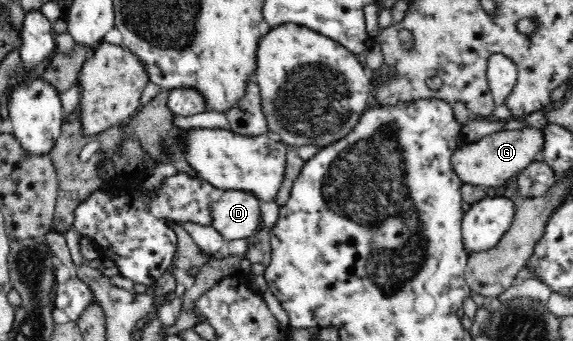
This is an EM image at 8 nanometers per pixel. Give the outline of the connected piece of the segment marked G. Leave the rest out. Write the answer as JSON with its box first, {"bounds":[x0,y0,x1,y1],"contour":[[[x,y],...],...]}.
{"bounds":[451,126,543,186],"contour":[[[526,126],[521,130],[503,130],[501,132],[495,132],[488,136],[480,136],[479,140],[462,140],[455,148],[455,152],[451,154],[451,169],[455,172],[455,175],[459,176],[459,179],[465,184],[474,184],[483,186],[501,186],[503,182],[509,182],[511,176],[515,176],[528,164],[535,161],[537,152],[543,150],[543,132],[541,129],[535,127]]]}

